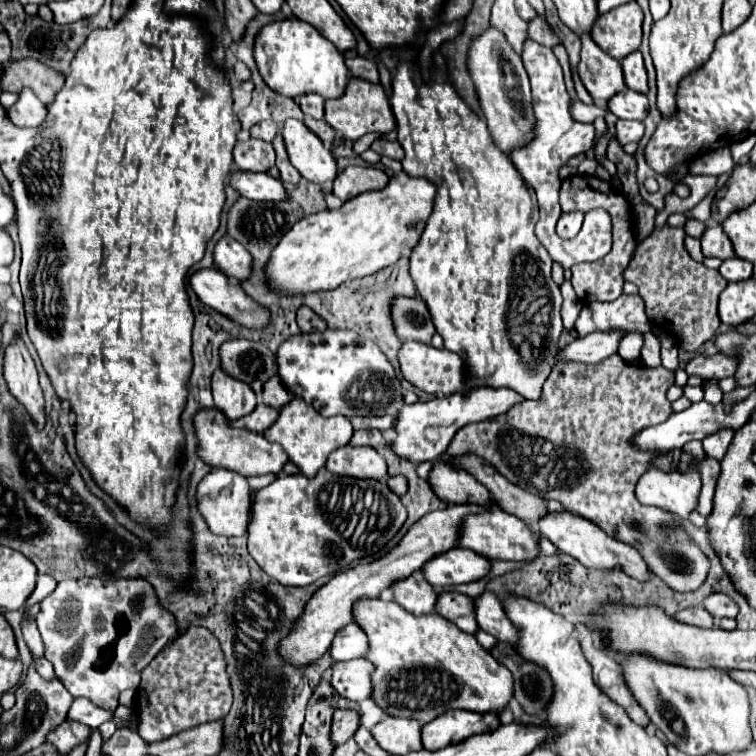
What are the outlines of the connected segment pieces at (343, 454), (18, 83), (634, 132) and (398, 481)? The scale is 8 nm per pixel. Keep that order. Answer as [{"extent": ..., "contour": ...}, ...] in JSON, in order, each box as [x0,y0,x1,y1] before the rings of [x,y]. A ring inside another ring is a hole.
[{"extent":[327,445,387,479],"contour":[[[345,445],[343,449],[337,449],[329,455],[327,469],[335,475],[349,475],[349,477],[359,477],[359,479],[387,477],[385,457],[379,451],[373,451],[373,447]],[[363,449],[367,449],[367,451],[363,451]]]},{"extent":[1,59,65,105],"contour":[[[37,59],[11,61],[1,75],[1,89],[9,93],[19,93],[23,87],[33,89],[33,93],[45,105],[53,101],[55,93],[63,87],[65,77],[51,67],[37,63]]]},{"extent":[615,121,645,145],"contour":[[[617,121],[615,123],[615,131],[617,131],[617,141],[621,145],[625,145],[629,141],[637,143],[643,137],[645,127],[643,127],[641,121]]]},{"extent":[387,477,407,497],"contour":[[[389,477],[389,479],[387,479],[387,485],[389,485],[389,489],[391,489],[395,495],[399,495],[399,497],[407,491],[407,479],[405,479],[405,477]]]}]

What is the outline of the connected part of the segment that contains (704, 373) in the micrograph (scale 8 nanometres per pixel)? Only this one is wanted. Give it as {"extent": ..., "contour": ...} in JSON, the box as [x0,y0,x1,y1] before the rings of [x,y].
{"extent":[685,355,737,379],"contour":[[[695,355],[687,365],[685,365],[685,373],[697,375],[701,379],[723,379],[723,377],[733,377],[737,369],[737,361],[729,359],[725,355],[713,355],[713,357],[703,357],[703,355]]]}

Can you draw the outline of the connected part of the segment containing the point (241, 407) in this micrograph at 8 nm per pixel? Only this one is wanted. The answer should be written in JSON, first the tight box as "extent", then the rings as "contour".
{"extent":[211,369,257,421],"contour":[[[217,369],[211,379],[213,387],[213,399],[215,405],[231,419],[235,421],[237,417],[245,417],[257,407],[257,397],[253,389],[247,383],[241,383],[239,379],[233,379],[225,371]]]}

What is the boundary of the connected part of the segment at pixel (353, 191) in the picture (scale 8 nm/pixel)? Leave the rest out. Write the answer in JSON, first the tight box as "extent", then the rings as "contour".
{"extent":[333,167,389,203],"contour":[[[347,167],[343,173],[337,175],[333,181],[333,195],[339,197],[343,203],[367,193],[367,191],[379,191],[387,185],[389,177],[385,171],[375,167]]]}

